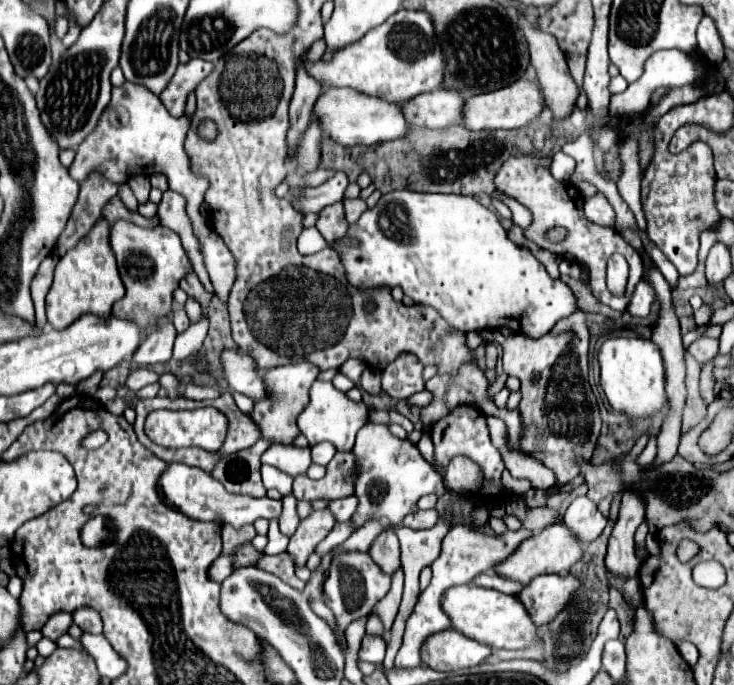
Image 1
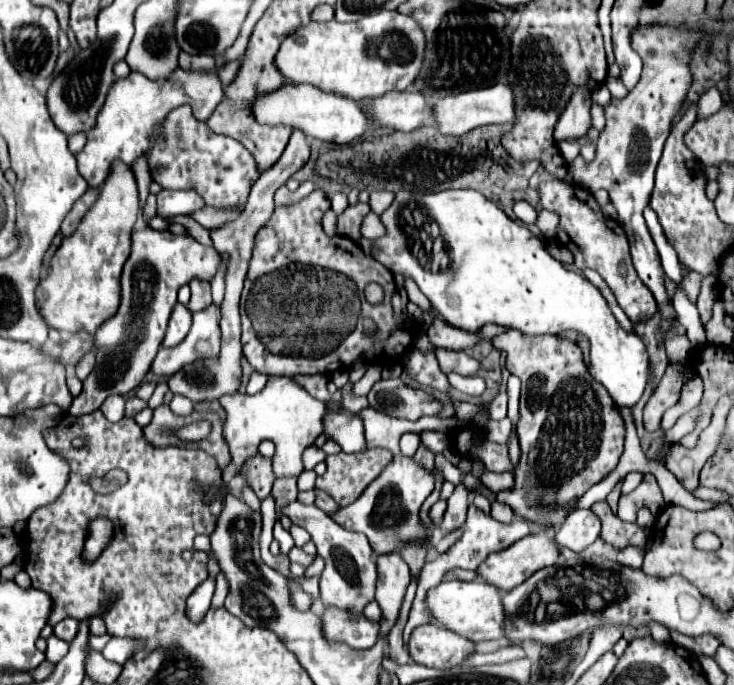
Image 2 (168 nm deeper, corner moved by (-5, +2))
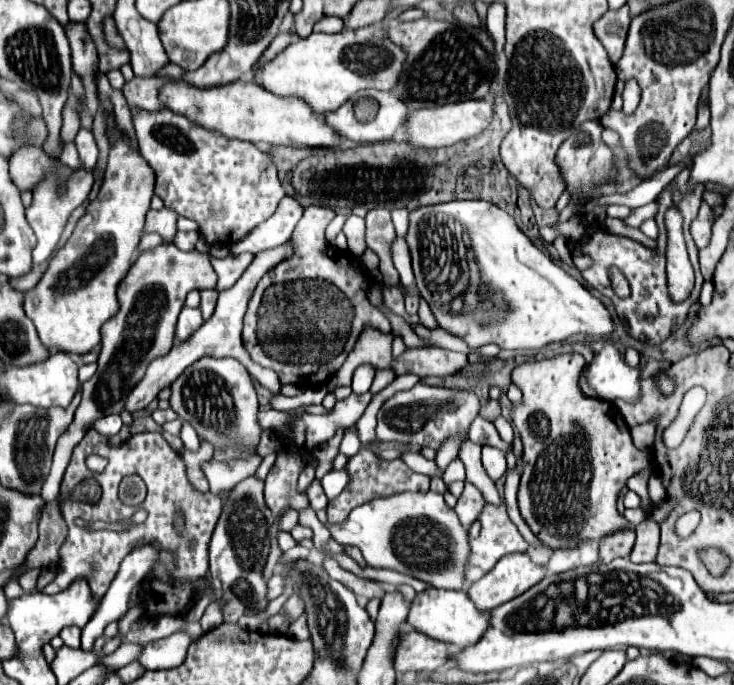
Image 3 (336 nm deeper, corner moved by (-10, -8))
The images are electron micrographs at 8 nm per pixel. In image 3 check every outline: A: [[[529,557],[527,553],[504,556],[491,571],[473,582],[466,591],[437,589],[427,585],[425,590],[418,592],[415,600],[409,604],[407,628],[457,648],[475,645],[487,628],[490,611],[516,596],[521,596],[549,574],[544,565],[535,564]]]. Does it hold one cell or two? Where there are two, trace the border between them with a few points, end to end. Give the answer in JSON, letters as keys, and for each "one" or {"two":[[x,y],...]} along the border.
{"A":{"two":[[466,591],[466,595],[477,609],[489,612]]}}

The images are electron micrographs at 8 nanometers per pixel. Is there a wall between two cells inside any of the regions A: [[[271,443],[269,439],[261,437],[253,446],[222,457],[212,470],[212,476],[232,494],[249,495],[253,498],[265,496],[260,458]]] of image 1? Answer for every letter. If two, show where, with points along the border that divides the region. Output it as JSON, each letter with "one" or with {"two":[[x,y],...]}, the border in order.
{"A":"one"}

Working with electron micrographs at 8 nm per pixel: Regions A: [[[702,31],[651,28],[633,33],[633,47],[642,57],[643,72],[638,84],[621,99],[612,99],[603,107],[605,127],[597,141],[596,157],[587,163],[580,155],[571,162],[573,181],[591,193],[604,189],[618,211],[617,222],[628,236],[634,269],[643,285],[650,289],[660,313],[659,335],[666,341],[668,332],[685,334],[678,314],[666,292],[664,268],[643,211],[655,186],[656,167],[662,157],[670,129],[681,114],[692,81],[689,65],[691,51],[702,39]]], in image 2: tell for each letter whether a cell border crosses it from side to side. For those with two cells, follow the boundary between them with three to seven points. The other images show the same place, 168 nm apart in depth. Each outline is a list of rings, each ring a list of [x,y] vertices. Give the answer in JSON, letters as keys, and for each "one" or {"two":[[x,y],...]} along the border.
{"A":"one"}

